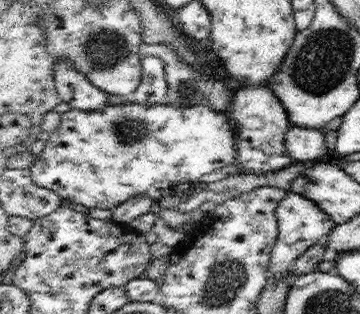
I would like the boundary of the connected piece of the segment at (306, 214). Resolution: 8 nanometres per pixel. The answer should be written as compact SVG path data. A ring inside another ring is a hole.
M288 192L288 197L280 204L279 221L281 234L279 243L276 244L273 253L271 270L276 272L276 276L284 278L294 267L294 263L308 248L319 243L320 239L326 239L335 229L335 223L331 216L321 207L316 205L311 198L302 197L298 193Z

